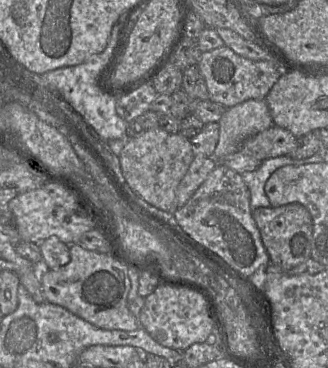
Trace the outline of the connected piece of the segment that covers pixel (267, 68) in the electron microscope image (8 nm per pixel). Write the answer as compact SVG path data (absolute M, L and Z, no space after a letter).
M226 45L203 52L197 65L206 82L209 99L226 108L249 99L265 100L273 85L284 73L272 58L269 60L250 60L235 53Z

